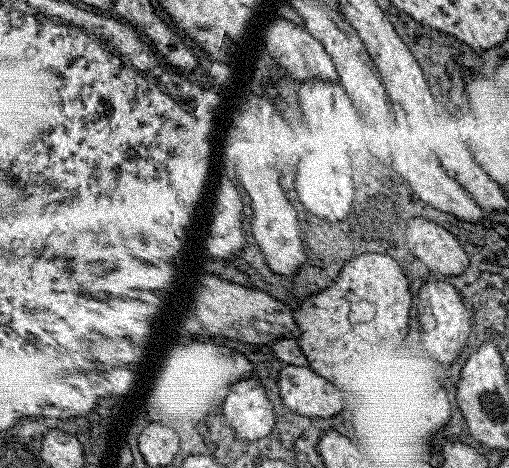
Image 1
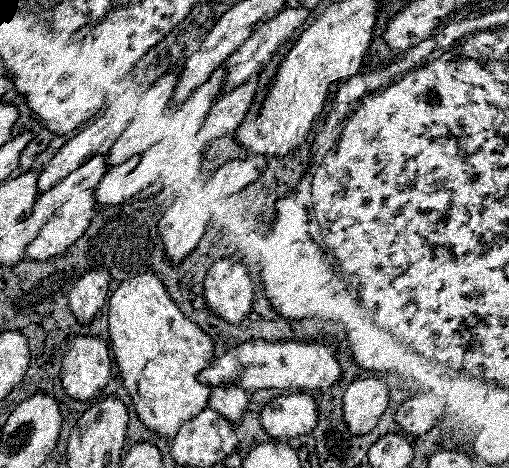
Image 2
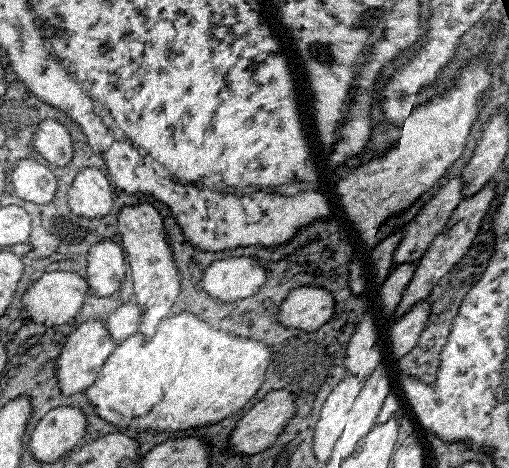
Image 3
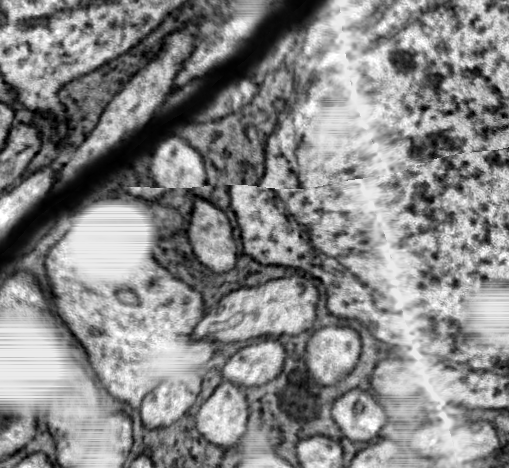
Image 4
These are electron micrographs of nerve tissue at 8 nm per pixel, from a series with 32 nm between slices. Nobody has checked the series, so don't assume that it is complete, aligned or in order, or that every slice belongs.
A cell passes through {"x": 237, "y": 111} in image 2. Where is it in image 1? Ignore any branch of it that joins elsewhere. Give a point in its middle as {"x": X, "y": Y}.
{"x": 305, "y": 57}

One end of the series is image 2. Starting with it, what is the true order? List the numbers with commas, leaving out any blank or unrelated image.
2, 3, 4, 1

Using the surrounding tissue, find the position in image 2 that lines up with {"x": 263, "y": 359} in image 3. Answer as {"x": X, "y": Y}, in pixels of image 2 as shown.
{"x": 144, "y": 276}

